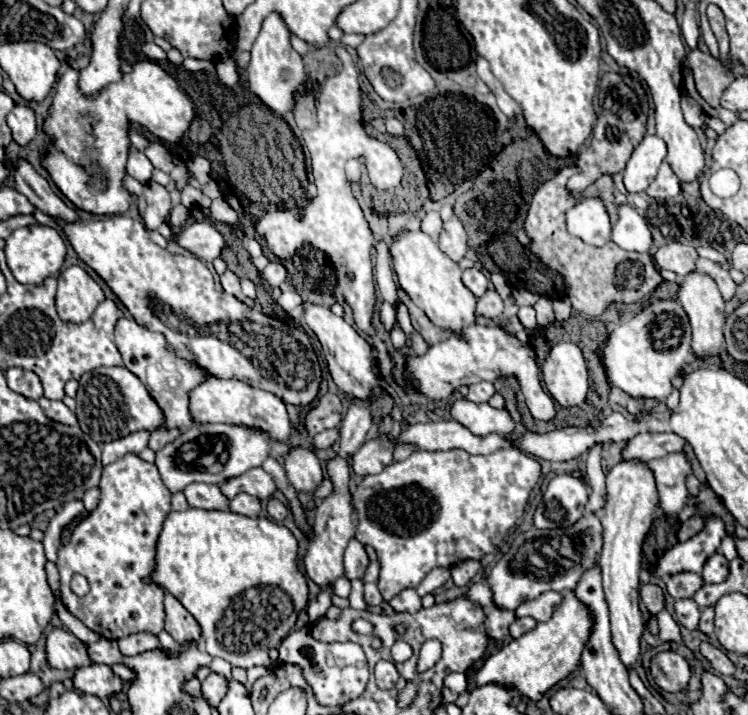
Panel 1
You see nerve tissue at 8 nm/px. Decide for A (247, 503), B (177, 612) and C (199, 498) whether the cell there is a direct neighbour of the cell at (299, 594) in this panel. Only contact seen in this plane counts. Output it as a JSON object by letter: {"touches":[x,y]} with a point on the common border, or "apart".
{"A":{"touches":[243,515]},"B":{"touches":[187,611]},"C":{"touches":[208,509]}}

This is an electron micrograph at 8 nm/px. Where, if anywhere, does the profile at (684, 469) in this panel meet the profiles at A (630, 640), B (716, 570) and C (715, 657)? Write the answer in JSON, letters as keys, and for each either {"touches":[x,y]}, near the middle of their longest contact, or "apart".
{"A":{"touches":[655,485]},"B":"apart","C":"apart"}

